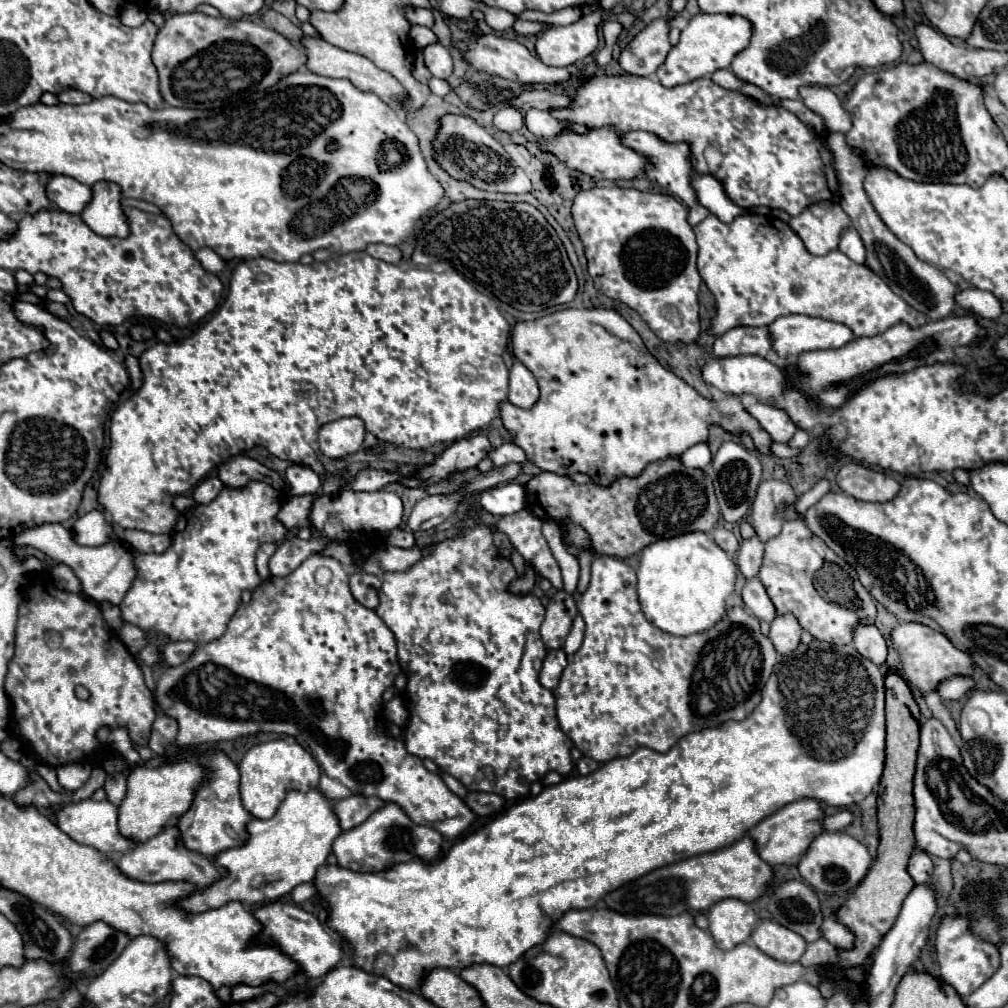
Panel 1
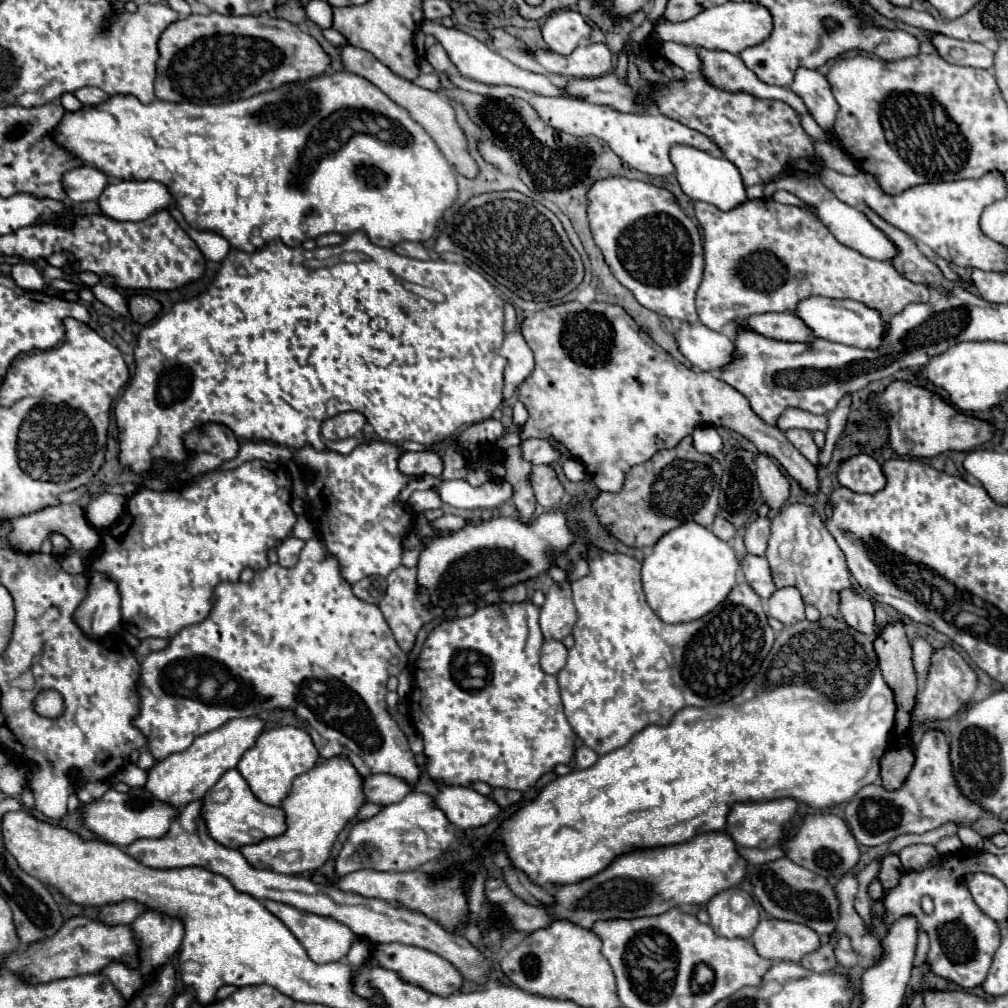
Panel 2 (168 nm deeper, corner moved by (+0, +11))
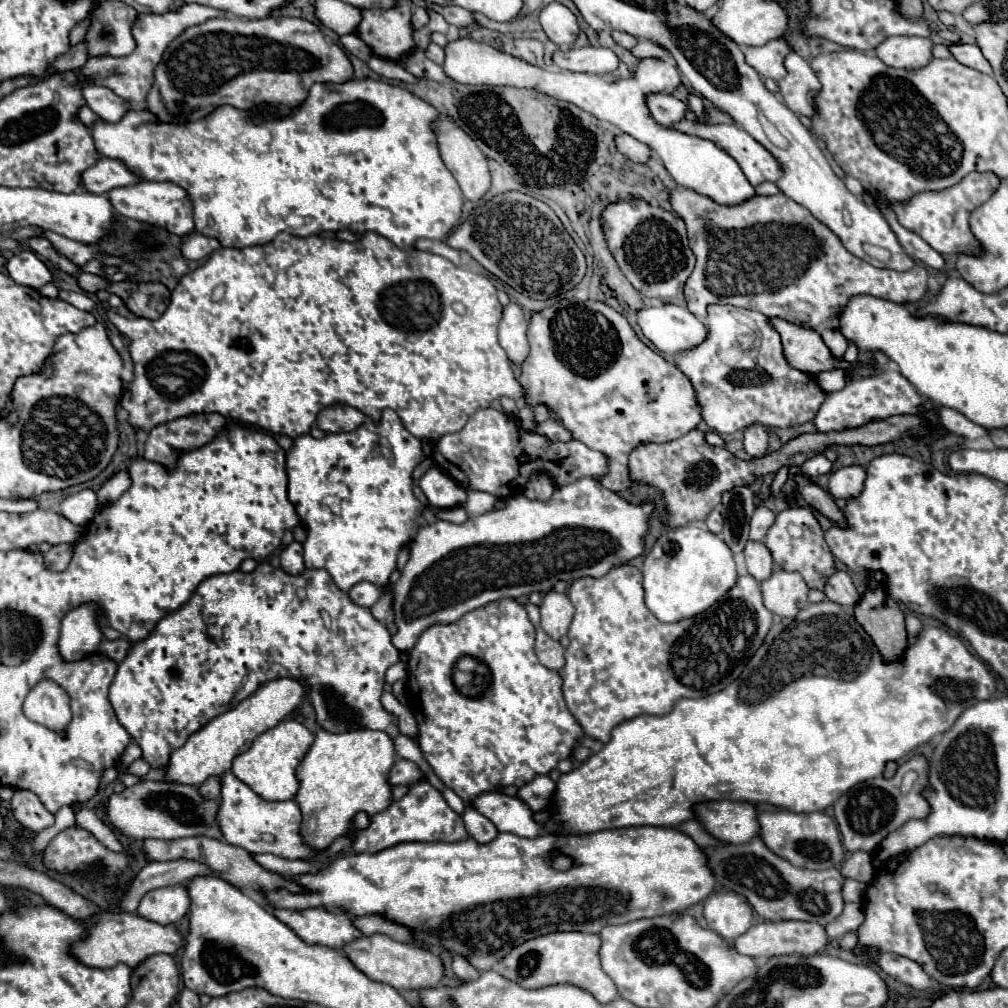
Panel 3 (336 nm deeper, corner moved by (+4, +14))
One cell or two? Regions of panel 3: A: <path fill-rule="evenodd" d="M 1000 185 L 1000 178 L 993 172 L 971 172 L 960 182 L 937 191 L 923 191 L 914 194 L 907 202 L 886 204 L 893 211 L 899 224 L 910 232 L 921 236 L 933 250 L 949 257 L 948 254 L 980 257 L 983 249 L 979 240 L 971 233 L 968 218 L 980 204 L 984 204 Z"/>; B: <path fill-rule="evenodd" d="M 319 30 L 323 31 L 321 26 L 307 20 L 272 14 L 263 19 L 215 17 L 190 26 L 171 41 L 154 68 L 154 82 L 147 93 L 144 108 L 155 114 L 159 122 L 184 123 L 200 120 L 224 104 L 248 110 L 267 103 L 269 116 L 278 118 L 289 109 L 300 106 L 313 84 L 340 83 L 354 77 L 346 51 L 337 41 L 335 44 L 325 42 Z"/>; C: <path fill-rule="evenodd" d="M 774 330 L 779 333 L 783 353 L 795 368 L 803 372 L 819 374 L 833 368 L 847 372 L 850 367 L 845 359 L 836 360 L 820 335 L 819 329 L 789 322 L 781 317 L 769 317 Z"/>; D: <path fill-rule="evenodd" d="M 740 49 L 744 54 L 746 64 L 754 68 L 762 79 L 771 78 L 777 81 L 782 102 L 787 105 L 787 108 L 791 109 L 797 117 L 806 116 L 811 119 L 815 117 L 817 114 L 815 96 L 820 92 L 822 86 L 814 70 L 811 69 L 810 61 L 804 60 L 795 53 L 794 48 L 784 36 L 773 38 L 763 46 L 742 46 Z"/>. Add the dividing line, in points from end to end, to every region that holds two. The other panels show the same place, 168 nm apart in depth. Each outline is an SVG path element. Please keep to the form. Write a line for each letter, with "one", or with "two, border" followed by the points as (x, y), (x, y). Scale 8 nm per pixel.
A: one
B: one
C: one
D: two, border (793, 51), (784, 58), (783, 64), (786, 73), (777, 81)

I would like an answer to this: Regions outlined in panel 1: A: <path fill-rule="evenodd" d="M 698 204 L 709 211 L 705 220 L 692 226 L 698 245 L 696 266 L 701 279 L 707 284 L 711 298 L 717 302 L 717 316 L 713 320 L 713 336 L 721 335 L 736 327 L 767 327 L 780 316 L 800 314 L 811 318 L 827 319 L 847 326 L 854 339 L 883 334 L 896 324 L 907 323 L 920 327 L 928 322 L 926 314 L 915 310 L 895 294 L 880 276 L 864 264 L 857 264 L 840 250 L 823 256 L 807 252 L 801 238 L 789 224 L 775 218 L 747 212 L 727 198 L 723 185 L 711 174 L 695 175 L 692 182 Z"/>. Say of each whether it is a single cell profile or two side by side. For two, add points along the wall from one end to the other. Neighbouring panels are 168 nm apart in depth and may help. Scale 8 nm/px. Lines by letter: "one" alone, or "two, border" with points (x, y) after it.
A: two, border (746, 212), (737, 215), (727, 222), (722, 221), (713, 213), (709, 213)

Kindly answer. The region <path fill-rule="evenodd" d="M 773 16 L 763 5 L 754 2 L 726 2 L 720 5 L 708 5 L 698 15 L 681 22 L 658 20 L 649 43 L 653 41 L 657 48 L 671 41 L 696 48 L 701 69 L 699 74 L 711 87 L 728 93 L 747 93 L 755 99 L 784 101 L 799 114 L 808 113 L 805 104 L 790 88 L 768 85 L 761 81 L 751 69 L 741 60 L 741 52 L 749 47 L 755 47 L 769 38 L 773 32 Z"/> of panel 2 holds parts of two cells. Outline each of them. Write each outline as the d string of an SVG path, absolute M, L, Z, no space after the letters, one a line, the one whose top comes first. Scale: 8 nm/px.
M726 2L720 5L708 5L698 15L685 21L658 20L649 36L649 43L653 41L657 48L661 48L665 42L671 41L693 48L727 51L740 55L745 49L763 43L769 38L773 29L773 16L763 5L754 2Z
M696 48L696 51L699 61L701 61L699 74L705 78L707 83L710 83L711 87L718 88L721 91L728 91L728 93L747 93L755 99L784 101L799 114L808 113L808 109L805 108L805 104L796 93L790 91L790 88L768 85L761 81L751 69L745 66L740 55L727 53L727 51L707 50L705 48Z

